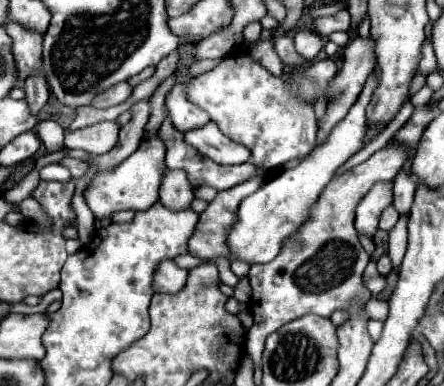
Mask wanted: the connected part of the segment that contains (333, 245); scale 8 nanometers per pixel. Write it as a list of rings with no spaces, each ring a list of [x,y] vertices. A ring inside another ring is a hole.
[[[387,143],[381,151],[373,153],[365,163],[359,163],[359,165],[351,167],[349,171],[345,171],[343,175],[339,175],[337,179],[333,179],[321,193],[317,205],[313,207],[311,219],[293,237],[289,237],[285,241],[281,253],[271,263],[255,263],[251,267],[249,281],[253,287],[253,297],[251,297],[249,308],[255,323],[247,331],[245,351],[251,355],[251,359],[257,367],[261,363],[265,339],[271,333],[275,333],[281,325],[285,325],[293,319],[299,319],[303,315],[309,315],[309,313],[329,317],[337,309],[345,311],[345,307],[349,307],[349,299],[361,299],[361,301],[369,299],[369,291],[365,291],[365,287],[363,287],[363,271],[369,263],[369,255],[359,243],[359,235],[355,229],[355,207],[363,199],[363,195],[373,187],[375,181],[393,181],[393,175],[397,175],[397,171],[405,165],[407,151],[409,151],[407,147],[401,147],[397,143]]]

